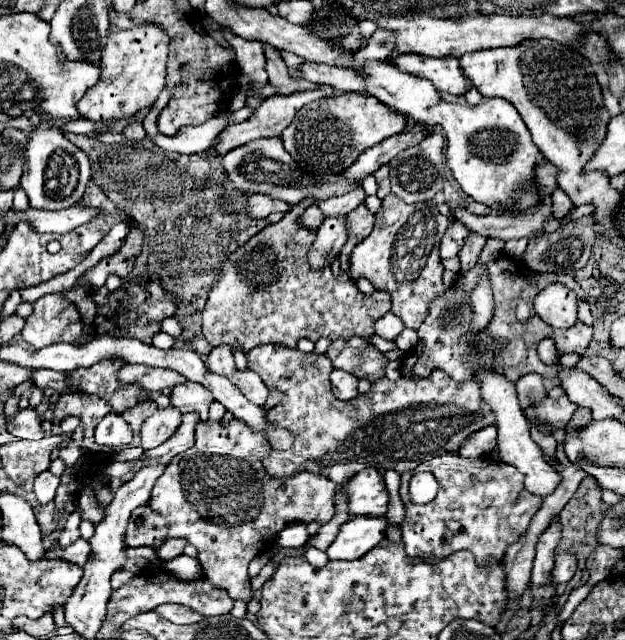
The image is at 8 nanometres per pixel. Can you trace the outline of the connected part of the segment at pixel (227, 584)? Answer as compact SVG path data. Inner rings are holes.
M232 418L228 424L222 422L200 422L196 426L196 440L188 452L176 456L156 480L150 496L152 510L160 512L170 528L169 538L186 538L198 550L198 558L204 576L218 588L228 590L232 600L250 600L250 576L248 562L268 550L266 538L276 538L284 524L290 522L320 522L326 524L334 516L334 494L336 484L326 476L312 476L310 472L300 472L290 478L272 478L266 474L260 456L268 456L270 444L262 432L254 432L242 420Z

